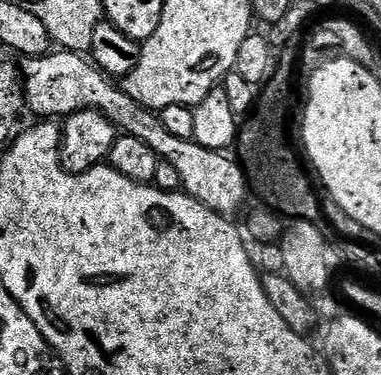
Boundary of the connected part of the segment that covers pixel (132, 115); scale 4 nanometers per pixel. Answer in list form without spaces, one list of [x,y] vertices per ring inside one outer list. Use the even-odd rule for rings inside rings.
[[[55,49],[46,55],[28,58],[24,63],[27,64],[22,64],[21,67],[21,86],[25,107],[28,112],[31,110],[33,114],[39,115],[35,117],[42,117],[44,120],[51,121],[56,117],[66,117],[78,111],[96,111],[105,117],[109,117],[111,123],[122,134],[145,141],[145,145],[149,145],[149,149],[153,149],[153,153],[157,153],[160,161],[173,165],[177,169],[178,175],[181,176],[183,191],[193,196],[197,201],[201,201],[201,205],[213,209],[219,215],[235,217],[235,214],[242,209],[247,195],[249,199],[249,184],[243,174],[243,169],[232,156],[230,159],[230,154],[205,149],[205,145],[195,142],[194,139],[173,137],[173,133],[169,133],[169,129],[165,129],[165,125],[161,125],[156,112],[147,107],[142,107],[137,101],[133,101],[133,97],[129,97],[118,82],[112,81],[104,75],[90,58],[73,51]]]

